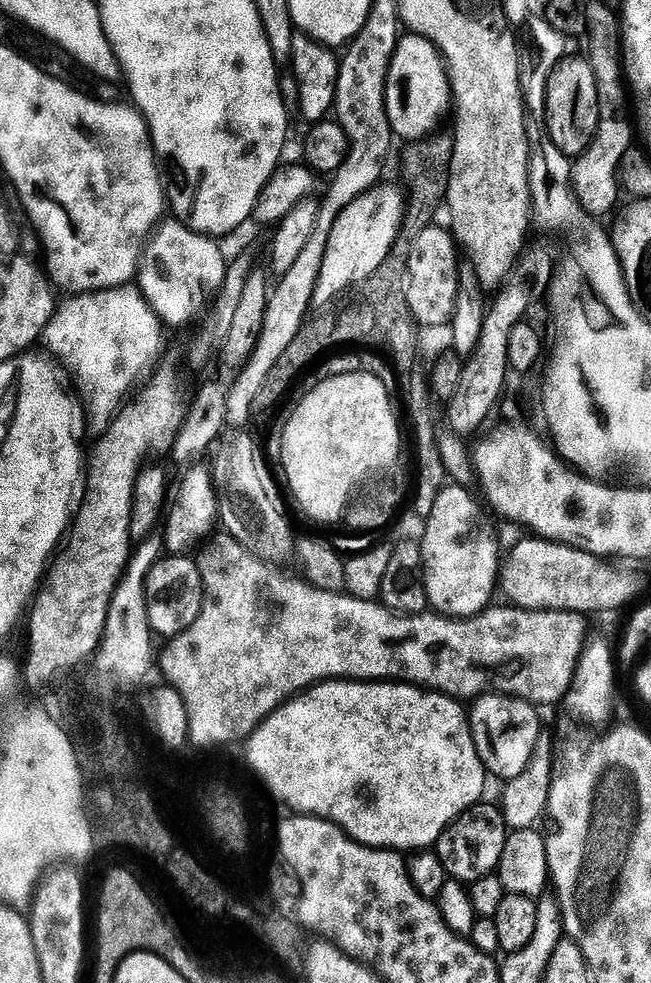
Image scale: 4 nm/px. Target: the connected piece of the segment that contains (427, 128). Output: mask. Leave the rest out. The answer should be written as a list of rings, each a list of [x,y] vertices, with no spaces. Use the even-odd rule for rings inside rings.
[[[415,34],[399,37],[389,66],[384,96],[389,125],[400,140],[420,140],[436,128],[436,122],[447,108],[449,111],[453,99],[452,85],[448,82],[448,69],[430,41]]]

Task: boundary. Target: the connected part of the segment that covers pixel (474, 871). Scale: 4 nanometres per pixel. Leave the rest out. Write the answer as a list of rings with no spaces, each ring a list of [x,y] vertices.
[[[475,804],[448,827],[434,845],[434,851],[446,866],[449,877],[471,886],[484,876],[493,875],[499,869],[503,847],[510,829],[504,820],[504,813],[495,804]]]

